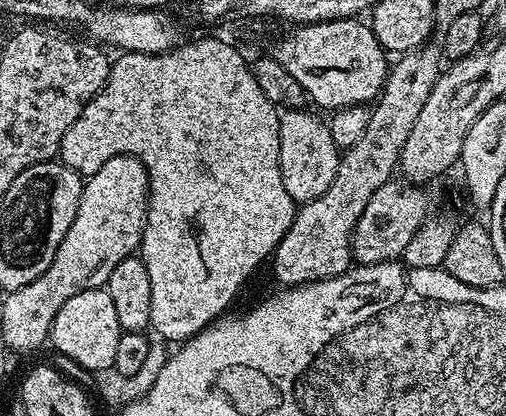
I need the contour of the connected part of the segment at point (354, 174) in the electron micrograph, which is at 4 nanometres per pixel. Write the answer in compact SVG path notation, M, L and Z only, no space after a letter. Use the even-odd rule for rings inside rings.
M427 43L411 53L403 53L389 66L386 84L380 96L373 102L366 118L366 130L351 149L338 158L336 179L332 187L316 199L305 202L295 212L292 227L280 239L272 254L274 277L279 286L305 285L307 281L323 281L345 273L352 265L354 228L368 207L368 199L395 176L399 168L404 143L412 132L432 87L436 87L438 75L444 65L439 46Z

